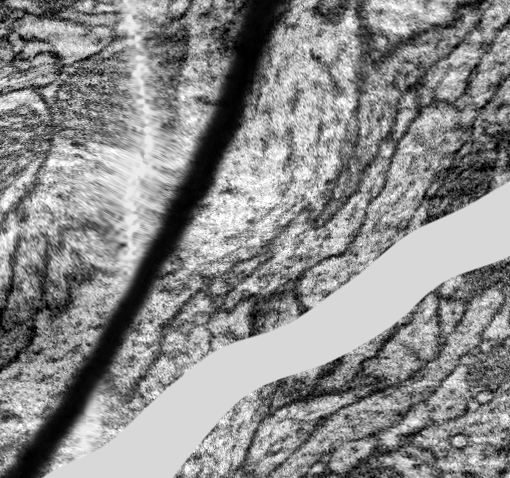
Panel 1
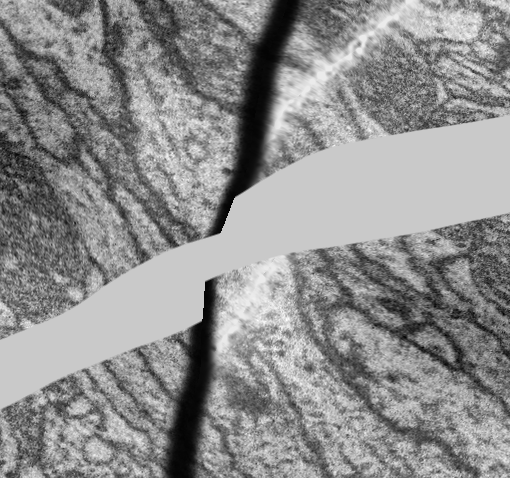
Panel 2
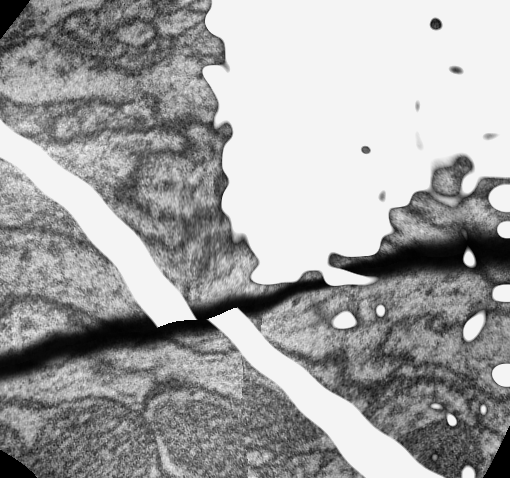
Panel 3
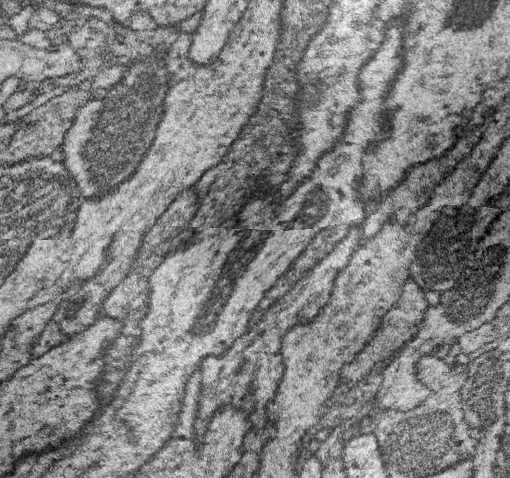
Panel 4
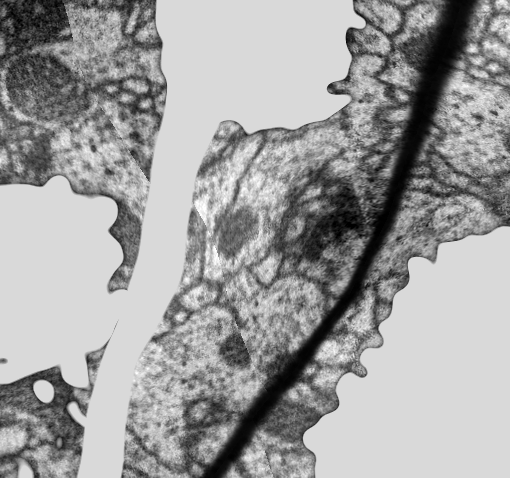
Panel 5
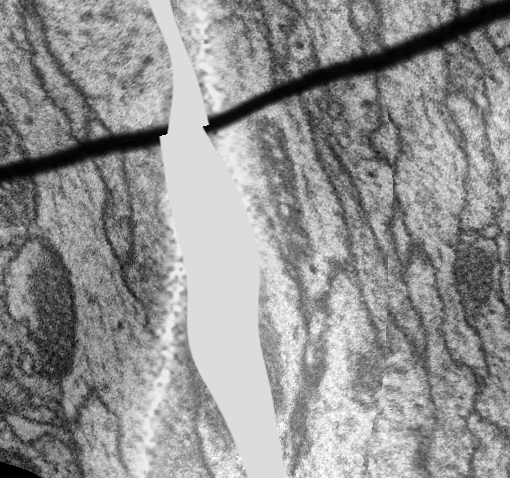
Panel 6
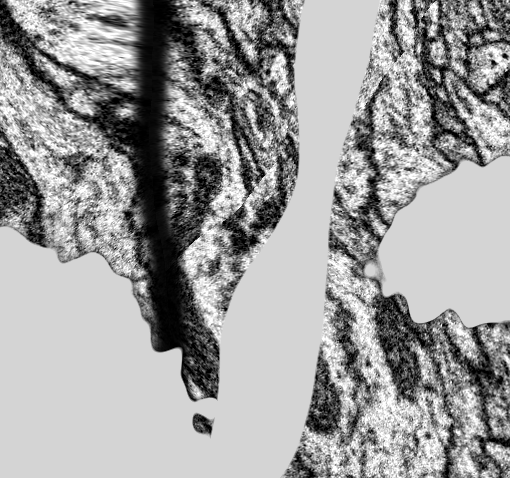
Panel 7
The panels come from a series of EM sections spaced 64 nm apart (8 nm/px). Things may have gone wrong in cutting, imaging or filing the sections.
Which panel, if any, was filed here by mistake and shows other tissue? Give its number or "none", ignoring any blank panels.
5

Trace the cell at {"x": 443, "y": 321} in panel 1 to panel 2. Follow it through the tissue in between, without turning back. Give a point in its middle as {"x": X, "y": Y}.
{"x": 76, "y": 293}

